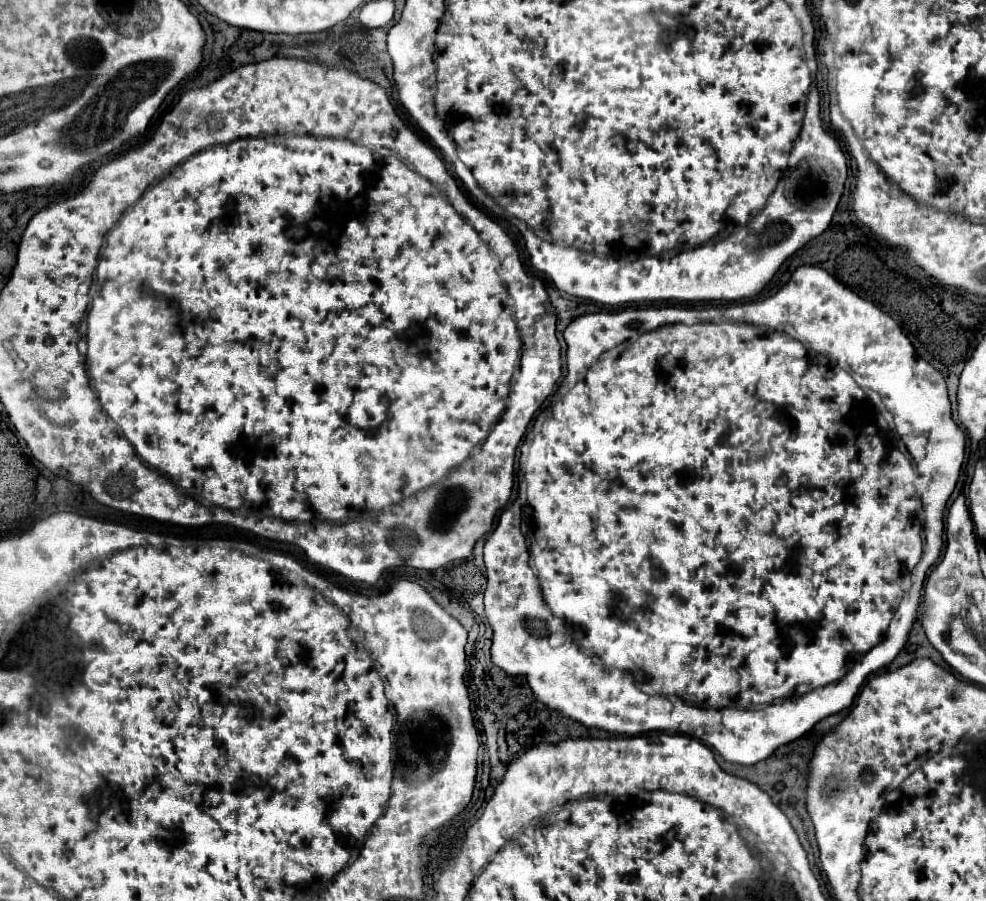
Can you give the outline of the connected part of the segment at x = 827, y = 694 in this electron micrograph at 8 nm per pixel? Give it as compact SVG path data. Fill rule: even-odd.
M800 266L800 268L798 268L798 270L796 270L796 272L794 272L794 276L792 276L792 278L790 278L790 282L788 282L788 284L786 284L786 286L782 286L782 288L780 288L780 290L778 290L778 292L776 292L776 294L774 294L774 296L770 296L770 298L766 298L766 300L752 300L752 301L750 301L750 302L743 302L743 304L742 304L742 303L738 303L738 302L737 302L737 303L734 303L734 304L731 304L731 305L727 305L727 306L726 306L726 307L707 307L707 308L704 308L704 309L703 309L703 322L700 322L700 324L692 324L692 322L694 322L694 310L686 310L686 308L628 308L628 310L622 310L622 312L616 312L616 314L610 314L610 312L603 312L603 311L600 311L600 312L596 312L596 314L586 314L586 316L580 316L580 318L576 318L576 320L574 320L574 322L572 322L572 324L570 324L570 326L568 326L568 328L566 328L566 330L564 330L564 340L566 340L566 344L568 344L568 352L566 352L566 364L568 364L568 374L566 374L566 378L564 378L564 380L562 380L562 384L560 384L560 388L558 388L558 389L557 389L557 391L556 391L556 393L555 393L555 394L554 394L554 398L553 398L553 399L552 399L552 401L551 401L551 403L550 403L550 405L549 405L549 406L547 406L547 407L546 407L546 408L544 408L544 409L543 409L543 411L542 411L542 412L541 412L541 413L539 413L539 414L538 414L538 415L537 415L537 416L536 416L536 418L535 418L535 419L534 419L534 421L533 421L533 424L535 424L535 425L533 425L533 426L532 426L532 427L531 427L531 428L530 428L530 429L529 429L529 431L528 431L528 432L527 432L527 433L526 433L526 435L525 435L525 438L524 438L524 441L523 441L523 443L522 443L522 445L521 445L521 446L520 446L520 456L519 456L519 468L520 468L520 469L519 469L519 471L520 471L520 474L519 474L519 475L518 475L518 478L519 478L519 476L520 476L520 478L521 478L521 479L522 479L522 480L523 480L523 479L524 479L524 481L525 481L525 482L518 482L518 487L519 487L519 494L518 494L518 496L517 496L517 498L516 498L516 499L515 499L515 501L514 501L514 504L512 504L512 506L508 506L508 508L506 508L506 510L504 510L504 512L502 512L502 514L500 514L500 518L498 518L498 524L496 524L496 528L494 528L494 530L492 530L492 532L490 532L490 534L488 534L488 538L486 538L486 542L484 542L484 564L486 564L486 576L488 576L488 584L486 584L486 590L484 590L484 608L486 608L486 620L488 620L488 624L490 624L490 626L492 626L492 630L494 630L494 638L492 638L492 662L494 662L494 664L496 664L496 666L498 666L498 668L502 668L502 670L504 670L504 672L506 672L506 674L510 674L510 676L520 676L520 674L524 674L524 676L526 676L526 678L528 678L528 686L530 686L530 688L532 688L532 692L534 692L534 696L536 696L536 698L538 698L538 700L540 700L540 702L544 702L544 704L546 704L546 706L548 706L548 708L550 708L550 710L556 710L556 712L560 712L560 714L562 714L562 716L566 716L566 718L572 718L572 720L576 720L576 722L580 722L580 724L584 724L584 726L588 726L588 728L600 728L600 730L606 730L606 732L612 732L612 734L628 734L628 736L636 736L636 734L642 734L642 732L650 732L650 730L660 730L660 732L668 732L668 734L680 734L680 732L682 732L682 734L688 734L688 736L694 736L694 738L698 738L698 740L700 740L700 742L704 742L704 744L708 744L708 746L710 746L710 748L714 748L714 750L716 750L716 752L718 752L718 754L720 754L720 756L722 756L722 758L724 758L724 760L726 760L726 762L730 762L730 764L742 764L742 766L750 766L750 764L756 764L756 762L760 762L760 760L766 760L766 758L768 758L768 756L770 756L770 754L772 754L772 750L774 750L774 748L776 748L776 746L782 746L782 744L788 744L788 742L794 742L794 740L796 740L796 738L800 738L800 736L804 736L804 734L806 734L806 732L808 732L808 730L810 730L810 728L812 728L812 726L814 726L814 724L816 724L816 722L820 722L820 720L822 720L822 718L826 718L826 716L830 716L830 714L836 714L836 712L840 712L840 710L844 710L844 708L848 708L848 706L850 706L850 704L852 704L852 700L854 700L854 696L856 696L856 694L858 694L858 690L860 690L860 688L862 688L862 684L864 684L864 680L866 680L866 678L868 678L868 676L870 676L870 674L874 674L874 672L876 672L876 670L880 670L880 668L884 668L884 666L888 666L888 664L890 664L890 662L892 662L892 660L894 660L894 658L896 658L896 656L898 656L898 652L900 652L900 648L902 648L902 646L904 646L904 642L907 642L907 639L908 639L908 632L910 632L910 628L912 628L912 624L914 624L914 622L915 622L915 621L916 621L916 619L917 619L917 616L918 616L918 614L917 614L917 613L918 613L918 608L919 608L919 605L920 605L920 602L921 602L921 595L922 595L922 594L921 594L921 593L922 593L922 590L923 590L923 585L924 585L924 580L925 580L925 579L926 579L926 576L927 576L927 572L928 572L928 570L930 570L930 568L932 568L932 566L934 566L934 564L936 564L936 560L938 560L938 556L940 556L940 552L942 552L942 532L944 532L944 508L946 508L946 502L948 502L948 498L950 498L950 494L952 494L952 492L954 492L954 486L956 486L956 482L958 482L958 476L960 476L960 468L962 468L962 464L964 464L964 444L966 444L966 438L964 438L964 432L962 432L962 428L958 428L958 424L956 424L956 422L954 422L954 420L952 420L952 410L950 410L950 400L948 400L948 392L946 392L946 382L944 382L944 376L942 376L942 374L940 374L940 372L938 372L938 370L936 370L936 368L932 368L932 366L930 366L930 364L928 364L928 362L926 362L926 360L922 360L922 358L918 358L918 356L914 356L914 348L912 348L912 344L910 344L910 340L908 340L908 338L906 338L906 336L904 336L904 334L902 334L902 330L900 330L900 328L898 328L898 324L896 324L896 322L894 322L894 320L892 320L892 318L890 318L890 316L886 316L886 314L884 314L884 312L882 312L882 310L878 310L878 308L876 308L876 306L874 306L874 304L872 304L872 302L868 302L868 300L862 300L862 298L860 298L860 296L858 296L858 294L854 294L854 292L852 292L852 290L848 290L848 288L846 288L846 286L844 286L844 284L840 284L840 282L838 282L838 280L836 280L836 278L834 278L834 276L832 276L832 274L828 274L828 272L826 272L826 270L824 270L824 268L818 268L818 266ZM874 406L875 406L875 407L876 407L876 408L877 408L877 409L878 409L878 410L888 410L888 412L892 412L892 416L894 416L894 424L896 424L896 432L897 432L897 434L898 434L898 435L899 435L899 440L898 440L898 441L897 441L897 443L898 443L898 444L896 444L896 446L894 446L894 444L892 444L892 440L890 440L890 428L888 428L888 422L886 422L886 420L884 420L884 418L882 418L882 416L880 416L880 412L878 412L878 410L876 410L876 408L874 408ZM900 444L906 444L906 445L905 445L905 447L906 447L906 451L907 451L907 448L908 448L908 452L910 452L910 456L912 456L912 460L914 460L914 464L916 464L916 466L914 466L914 465L913 465L913 464L912 464L912 460L911 460L911 458L910 458L910 457L909 457L909 456L907 456L907 458L906 458L906 456L904 456L904 454L902 454L902 452L900 452L900 451L901 451L901 450L900 450L900 446L899 446L899 448L898 448L898 445L900 445ZM530 511L532 511L532 518L530 518L530 524L532 524L532 530L530 530L530 534L532 534L532 544L530 544L530 552L532 552L532 558L534 558L534 562L536 562L536 566L535 566L535 569L534 569L534 568L533 568L533 566L531 566L531 561L532 561L532 559L531 559L531 554L529 554L529 552L528 552L528 548L527 548L527 544L526 544L526 538L525 538L525 536L524 536L524 535L523 535L523 533L522 533L522 532L521 532L521 529L520 529L520 525L522 525L522 524L523 524L523 520L524 520L524 519L523 519L523 517L527 517L527 514L528 514L528 513L527 513L527 512L530 512ZM908 574L910 574L910 578L911 578L911 582L912 582L912 585L911 585L911 587L910 587L910 589L909 589L909 590L910 590L910 594L907 594L907 593L908 593L908 592L909 592L909 590L908 590L908 591L907 591L907 592L906 592L906 593L905 593L905 594L904 594L904 588L902 588L902 584L904 584L904 578L906 578L906 576L908 576Z

